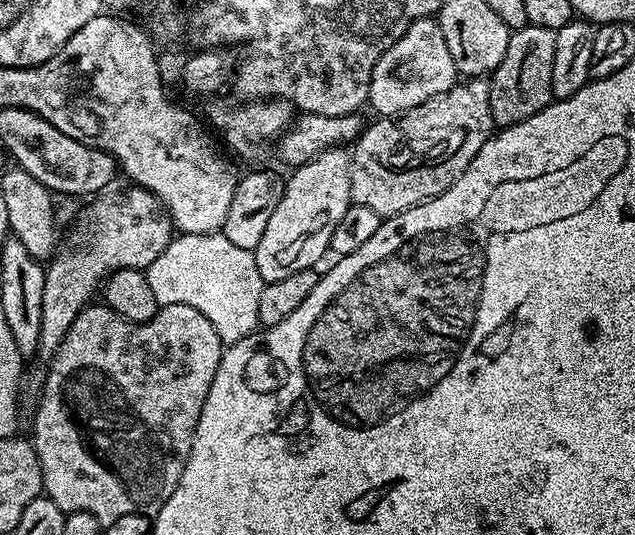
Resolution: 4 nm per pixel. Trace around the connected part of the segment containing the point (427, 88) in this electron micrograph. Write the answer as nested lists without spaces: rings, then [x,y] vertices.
[[[435,18],[419,19],[402,33],[378,57],[378,61],[372,70],[370,77],[370,89],[368,90],[368,103],[380,117],[400,115],[403,111],[414,109],[430,97],[438,97],[446,93],[458,82],[458,72],[454,65],[454,57],[450,57],[450,48],[446,40],[442,38],[442,29]]]

